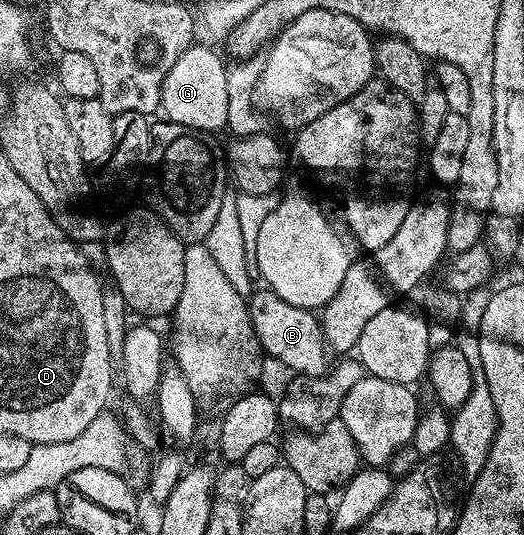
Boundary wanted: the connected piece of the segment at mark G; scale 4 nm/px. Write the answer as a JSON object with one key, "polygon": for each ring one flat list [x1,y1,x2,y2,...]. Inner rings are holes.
{"polygon":[[194,43,179,55,161,86,161,111,171,123,219,133,228,126,226,63,209,47]]}

